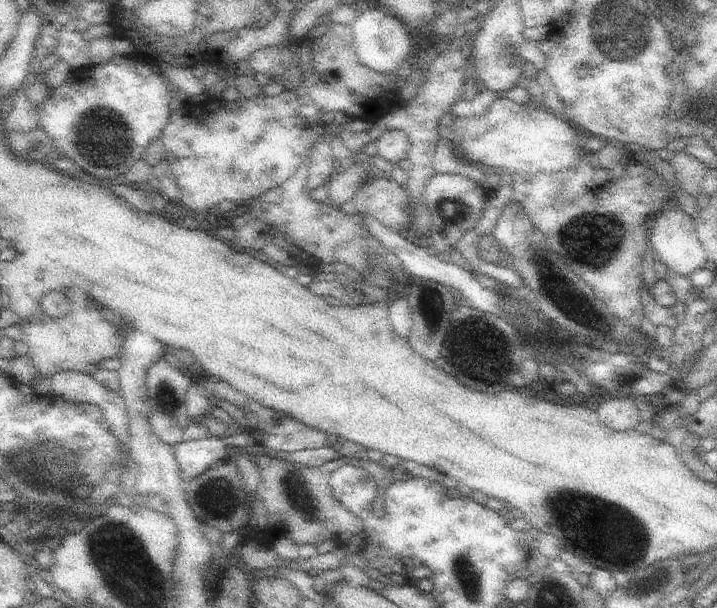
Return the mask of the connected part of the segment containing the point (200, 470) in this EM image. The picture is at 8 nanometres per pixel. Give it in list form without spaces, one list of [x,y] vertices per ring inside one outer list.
[[[212,435],[204,440],[183,440],[174,446],[180,476],[188,483],[212,468],[218,460],[227,459],[229,455],[226,441]]]

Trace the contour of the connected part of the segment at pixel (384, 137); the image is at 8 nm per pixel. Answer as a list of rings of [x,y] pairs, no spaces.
[[[388,129],[374,140],[372,151],[392,164],[394,168],[407,163],[412,144],[404,130]]]

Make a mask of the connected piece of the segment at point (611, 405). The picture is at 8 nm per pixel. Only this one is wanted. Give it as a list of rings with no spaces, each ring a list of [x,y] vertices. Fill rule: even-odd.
[[[623,396],[599,404],[597,414],[602,423],[615,431],[636,430],[642,422],[636,400]]]

